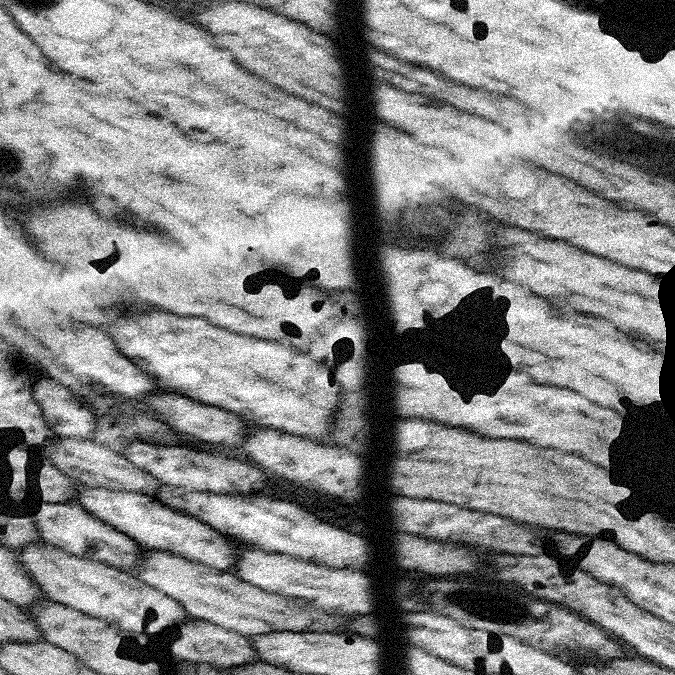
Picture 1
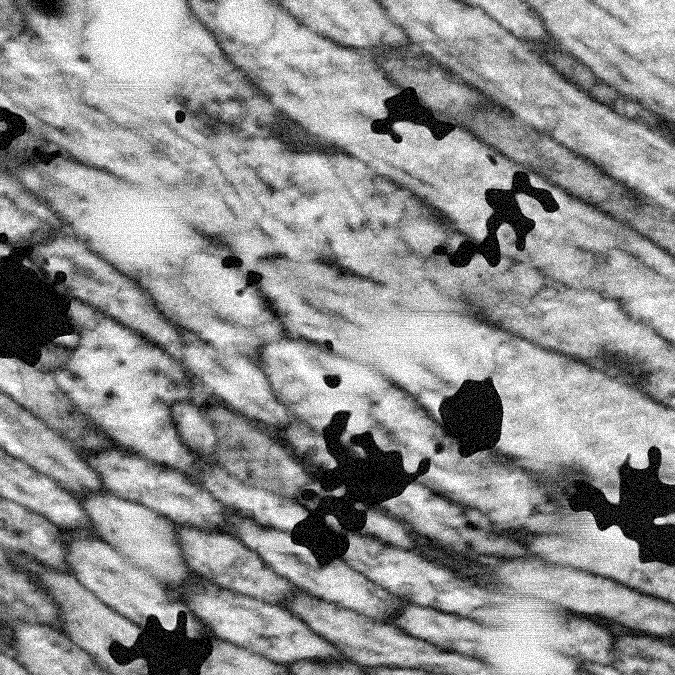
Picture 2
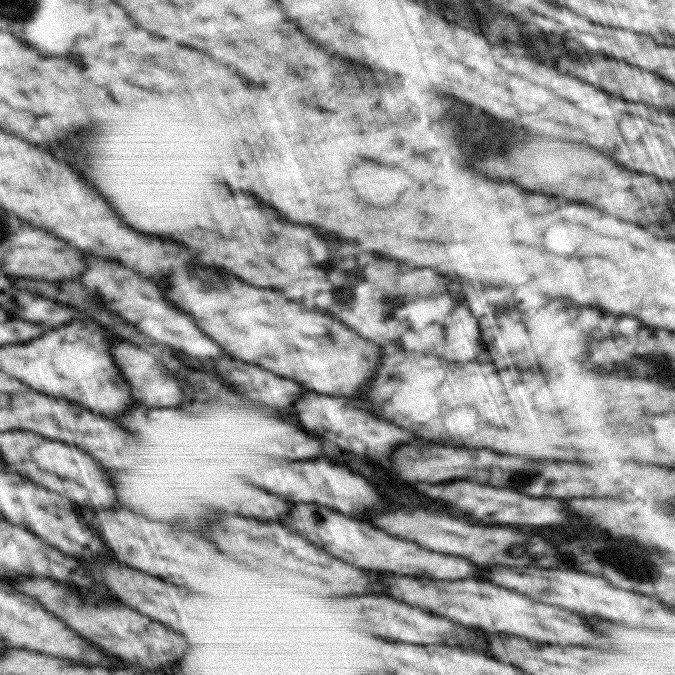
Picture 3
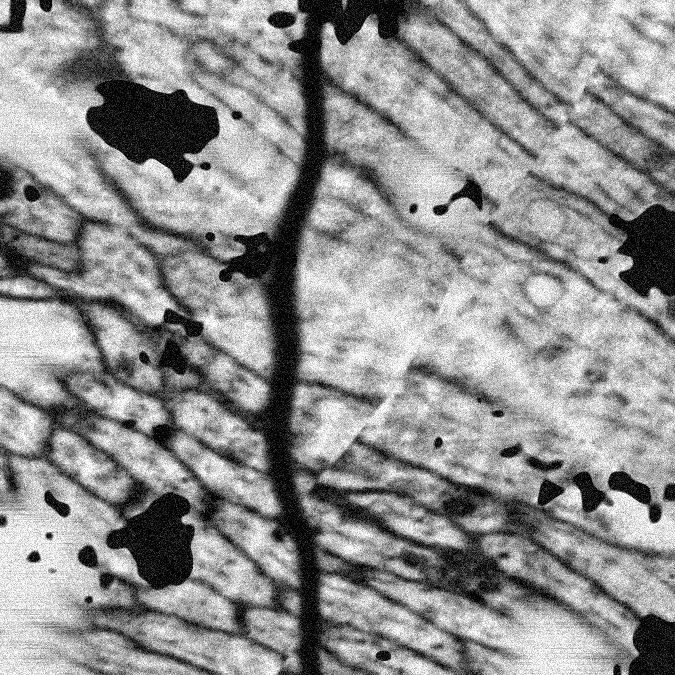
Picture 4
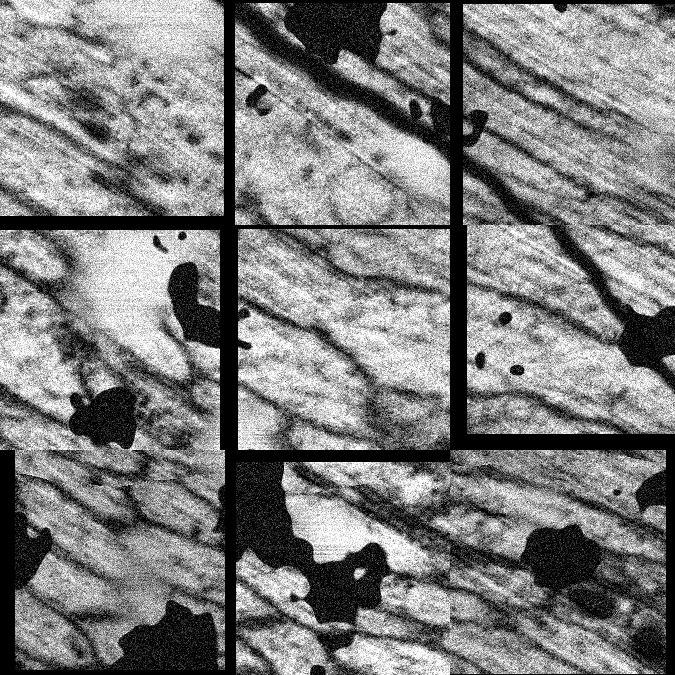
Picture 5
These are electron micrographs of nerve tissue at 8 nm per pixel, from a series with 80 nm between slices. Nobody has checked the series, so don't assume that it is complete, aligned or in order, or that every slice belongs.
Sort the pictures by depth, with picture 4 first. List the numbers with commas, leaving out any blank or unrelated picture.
4, 3, 1, 5, 2

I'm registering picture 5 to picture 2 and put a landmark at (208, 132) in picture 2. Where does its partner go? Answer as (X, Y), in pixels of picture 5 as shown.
(138, 76)

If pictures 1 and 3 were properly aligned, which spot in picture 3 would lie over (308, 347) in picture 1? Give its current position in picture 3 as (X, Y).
(365, 319)

